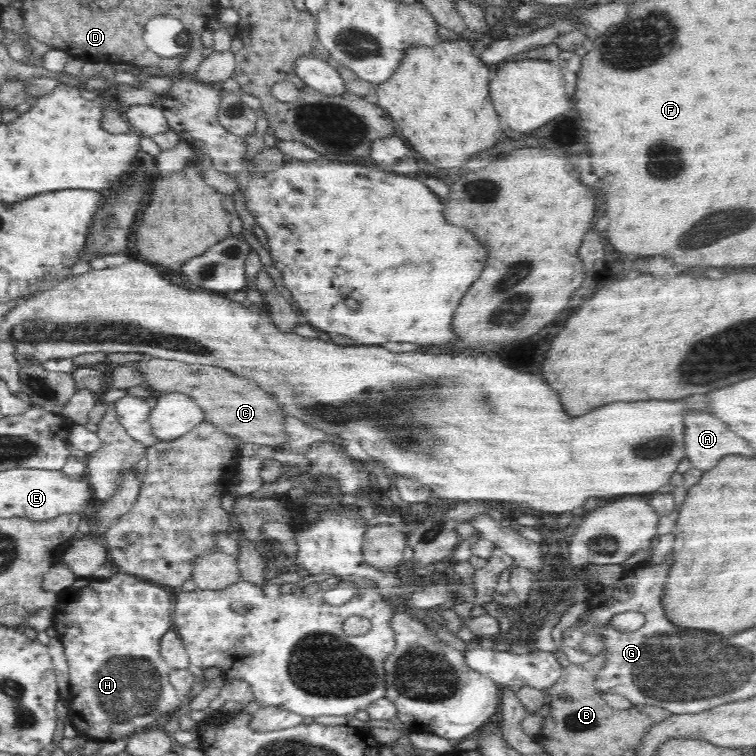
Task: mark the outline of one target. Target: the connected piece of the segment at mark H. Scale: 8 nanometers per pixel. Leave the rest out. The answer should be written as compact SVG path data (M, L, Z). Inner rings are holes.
M118 572L107 579L98 579L94 576L77 578L70 586L58 593L58 603L53 614L53 626L58 632L57 638L65 648L65 656L69 668L69 712L76 722L75 728L86 740L100 740L104 743L115 739L127 739L138 730L150 729L163 724L186 701L177 694L177 690L171 685L169 674L171 666L161 657L160 639L170 631L173 626L173 603L170 594L151 581L138 580L135 575Z

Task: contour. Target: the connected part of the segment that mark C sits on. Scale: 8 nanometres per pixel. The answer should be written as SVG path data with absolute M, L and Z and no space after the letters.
M147 357L146 360L134 363L136 369L145 376L141 385L157 395L180 392L190 396L204 411L204 422L216 425L218 430L236 437L243 442L279 447L286 444L289 438L284 431L284 409L268 392L264 392L254 380L240 378L228 369L212 365L188 364L178 360L166 360Z

